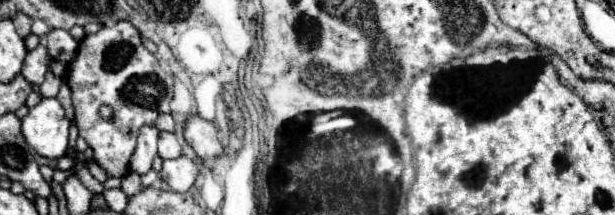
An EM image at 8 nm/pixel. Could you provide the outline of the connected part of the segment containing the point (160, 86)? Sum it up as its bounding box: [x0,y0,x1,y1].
[65,20,173,178]

